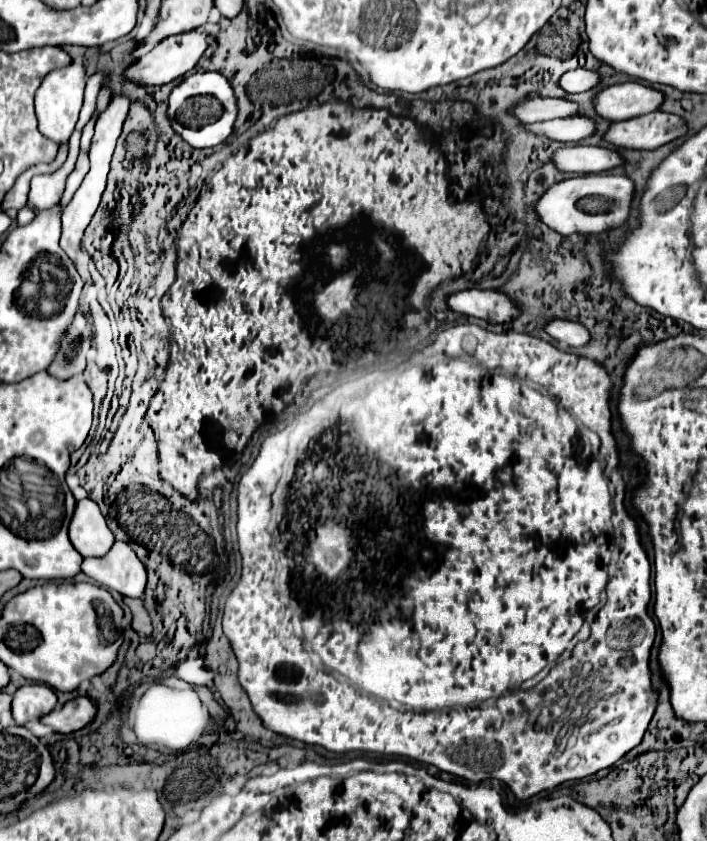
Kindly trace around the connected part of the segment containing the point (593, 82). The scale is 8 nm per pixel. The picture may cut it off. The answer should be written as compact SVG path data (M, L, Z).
M579 67L579 69L573 69L573 71L565 73L559 83L567 93L583 93L583 91L589 91L589 89L597 87L601 83L601 77L595 71Z

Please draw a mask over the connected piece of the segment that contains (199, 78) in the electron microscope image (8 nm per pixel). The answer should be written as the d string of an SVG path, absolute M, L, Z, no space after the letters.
M193 73L187 75L169 95L169 115L181 127L177 133L193 147L215 147L221 145L235 127L237 121L237 97L233 95L233 85L221 73Z

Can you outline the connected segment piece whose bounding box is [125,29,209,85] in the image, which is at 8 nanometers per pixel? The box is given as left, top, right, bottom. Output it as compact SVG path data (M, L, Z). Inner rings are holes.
M197 29L179 33L179 35L171 35L161 45L157 45L153 51L149 51L147 55L143 55L133 67L129 67L125 71L125 75L131 81L141 83L141 85L165 85L165 83L171 83L173 79L183 77L185 73L193 71L193 67L199 63L199 59L207 51L207 45L209 45L207 37L209 37L207 31L199 33Z

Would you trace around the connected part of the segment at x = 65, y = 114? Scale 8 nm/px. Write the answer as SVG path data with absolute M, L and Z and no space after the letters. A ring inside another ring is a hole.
M73 63L65 69L55 69L43 79L35 95L35 113L39 119L39 131L45 137L53 139L59 145L69 141L83 105L83 89L85 89L85 71L79 63Z

